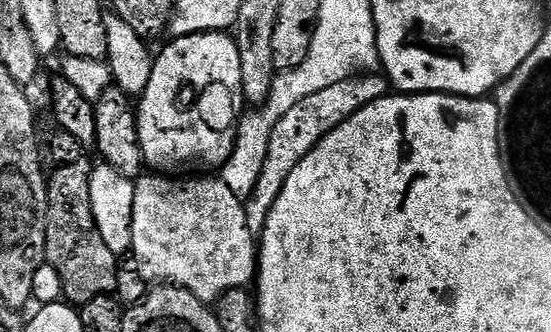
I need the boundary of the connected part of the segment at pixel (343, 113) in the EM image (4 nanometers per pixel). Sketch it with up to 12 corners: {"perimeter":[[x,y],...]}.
{"perimeter":[[389,78],[343,79],[295,103],[271,131],[244,202],[259,235],[287,175],[339,123],[390,92]]}

